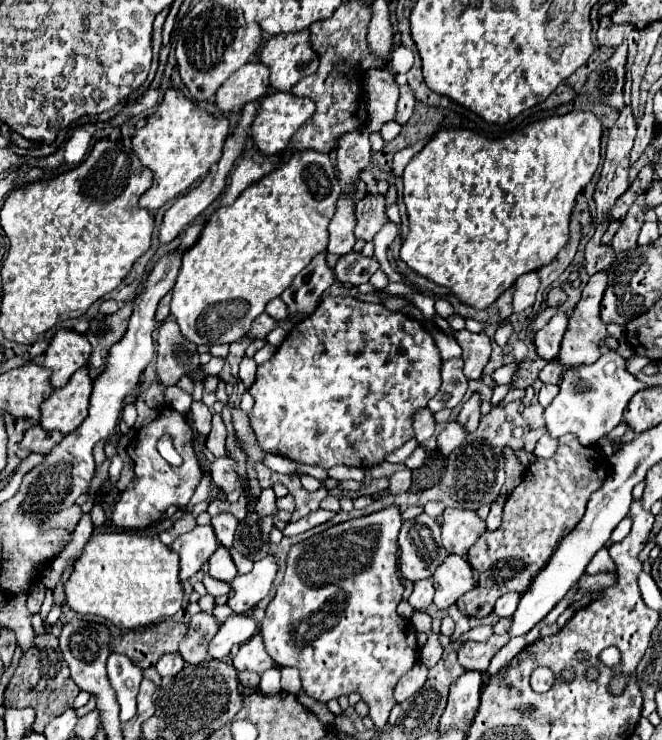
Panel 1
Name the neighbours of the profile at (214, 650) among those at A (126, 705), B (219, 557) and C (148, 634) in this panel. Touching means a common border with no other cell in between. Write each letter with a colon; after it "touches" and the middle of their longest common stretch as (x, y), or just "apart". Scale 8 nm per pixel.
A: apart
B: apart
C: apart

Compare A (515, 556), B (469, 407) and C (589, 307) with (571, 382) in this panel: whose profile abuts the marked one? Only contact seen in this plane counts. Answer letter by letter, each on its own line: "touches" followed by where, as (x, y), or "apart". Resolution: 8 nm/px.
A: touches (576, 439)
B: apart
C: touches (584, 364)

